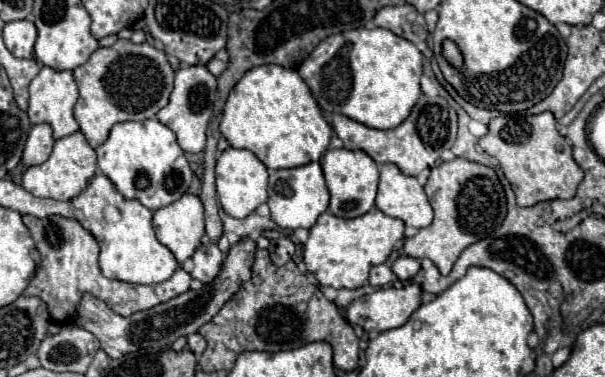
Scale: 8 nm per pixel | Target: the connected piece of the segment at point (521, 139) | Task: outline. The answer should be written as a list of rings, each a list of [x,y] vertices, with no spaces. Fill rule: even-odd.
[[[542,112],[536,116],[530,114],[510,114],[510,116],[498,116],[490,120],[488,134],[480,138],[480,148],[488,152],[490,156],[498,158],[500,168],[506,176],[506,180],[512,184],[512,190],[516,194],[518,206],[534,206],[542,200],[556,200],[556,198],[574,198],[576,188],[582,182],[582,170],[572,158],[572,146],[566,142],[566,138],[556,130],[556,120],[552,112]]]

